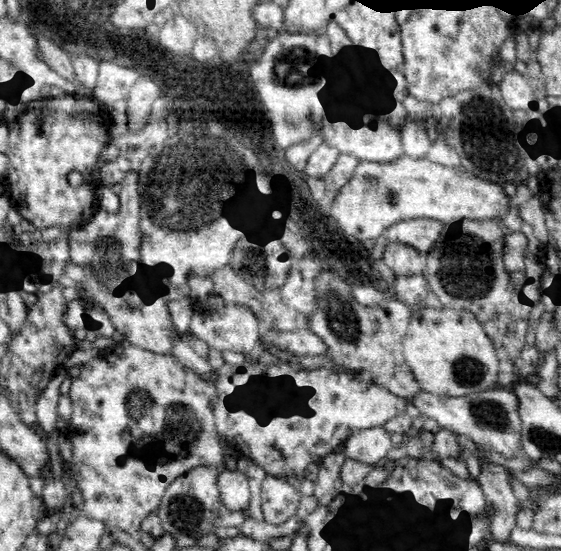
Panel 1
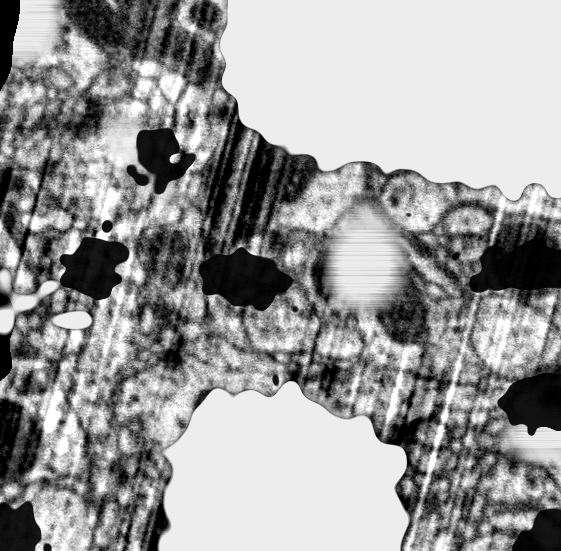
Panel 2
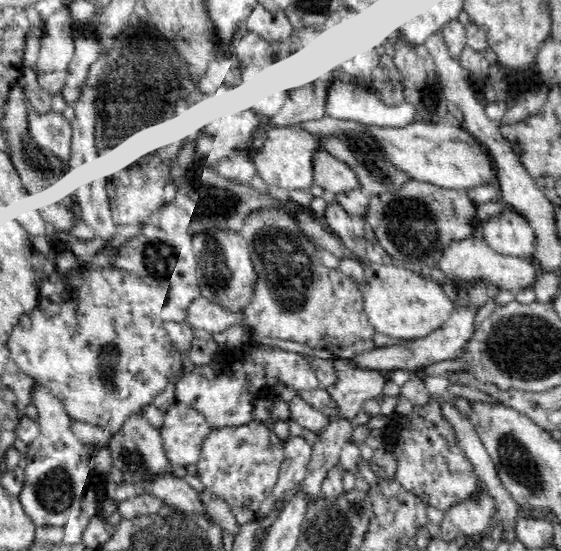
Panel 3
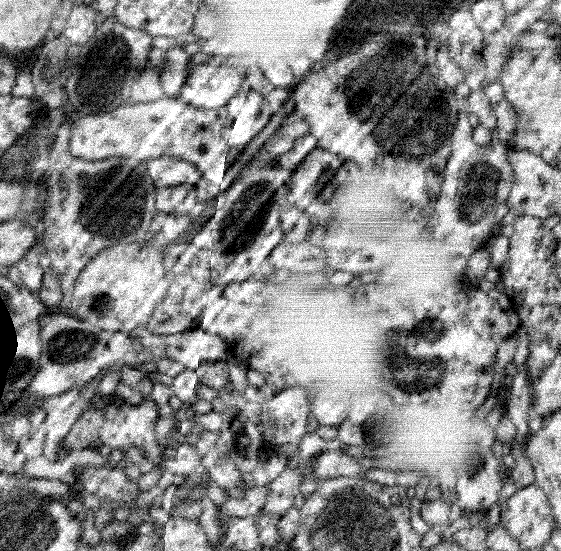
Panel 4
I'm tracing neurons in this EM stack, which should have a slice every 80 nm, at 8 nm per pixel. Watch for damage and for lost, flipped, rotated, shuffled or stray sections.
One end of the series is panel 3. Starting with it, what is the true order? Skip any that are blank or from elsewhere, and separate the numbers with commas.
3, 2, 4, 1

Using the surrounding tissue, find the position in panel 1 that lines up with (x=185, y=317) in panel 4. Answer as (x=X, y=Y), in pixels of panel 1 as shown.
(x=383, y=373)

